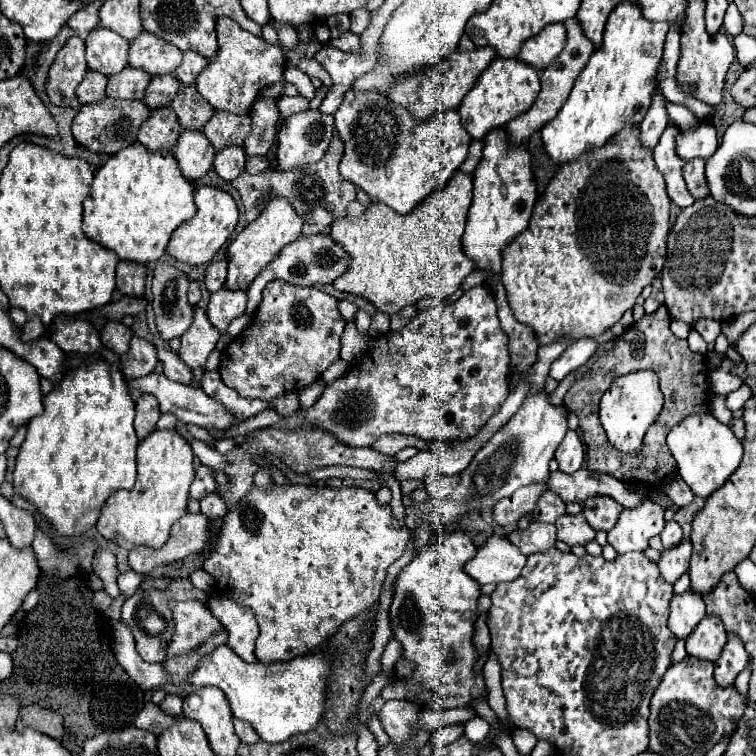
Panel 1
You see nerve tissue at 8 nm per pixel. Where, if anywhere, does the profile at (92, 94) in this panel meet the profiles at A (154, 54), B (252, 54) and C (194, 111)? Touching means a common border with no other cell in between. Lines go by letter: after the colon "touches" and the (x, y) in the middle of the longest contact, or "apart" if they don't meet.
A: apart
B: apart
C: apart

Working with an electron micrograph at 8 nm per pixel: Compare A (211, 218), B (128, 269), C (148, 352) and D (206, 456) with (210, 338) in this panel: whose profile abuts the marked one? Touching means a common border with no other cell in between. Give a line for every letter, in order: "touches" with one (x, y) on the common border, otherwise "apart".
A: apart
B: apart
C: apart
D: apart

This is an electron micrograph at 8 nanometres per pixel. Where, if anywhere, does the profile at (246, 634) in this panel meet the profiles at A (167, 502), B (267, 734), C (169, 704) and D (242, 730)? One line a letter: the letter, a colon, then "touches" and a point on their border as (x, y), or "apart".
A: apart
B: touches (239, 655)
C: apart
D: apart

